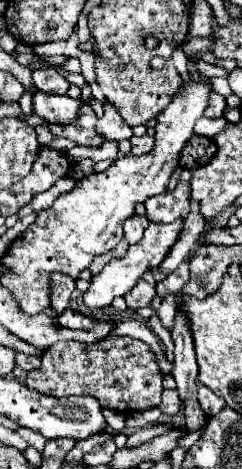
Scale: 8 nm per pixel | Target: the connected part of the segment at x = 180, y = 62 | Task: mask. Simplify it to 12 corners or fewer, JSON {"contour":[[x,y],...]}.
{"contour":[[181,48],[171,56],[185,86],[189,79],[187,58]]}

